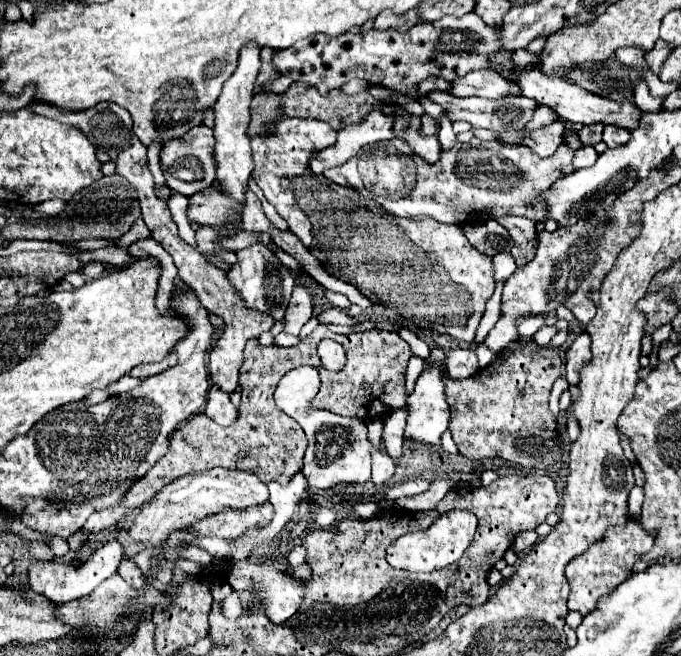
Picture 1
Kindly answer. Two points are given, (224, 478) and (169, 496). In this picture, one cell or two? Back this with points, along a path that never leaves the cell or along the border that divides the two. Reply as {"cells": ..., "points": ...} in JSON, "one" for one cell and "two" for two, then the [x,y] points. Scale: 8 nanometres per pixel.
{"cells":"one","points":[[211,483],[195,487]]}

